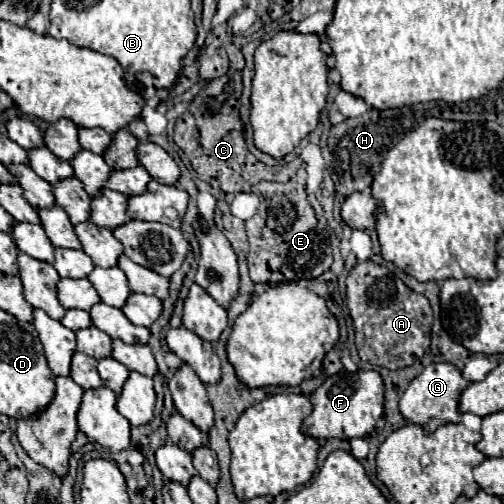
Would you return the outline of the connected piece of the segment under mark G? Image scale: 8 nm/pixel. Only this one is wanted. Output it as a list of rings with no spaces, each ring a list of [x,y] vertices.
[[[430,363],[422,369],[420,375],[416,375],[404,395],[400,397],[400,413],[416,423],[424,425],[428,431],[436,429],[444,423],[460,423],[462,413],[458,409],[460,393],[468,387],[468,381],[462,377],[462,371],[452,363]]]

